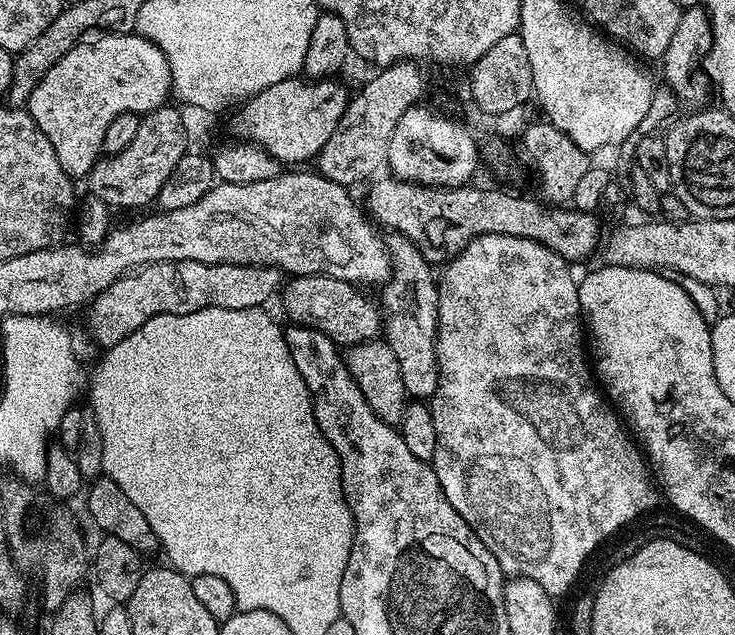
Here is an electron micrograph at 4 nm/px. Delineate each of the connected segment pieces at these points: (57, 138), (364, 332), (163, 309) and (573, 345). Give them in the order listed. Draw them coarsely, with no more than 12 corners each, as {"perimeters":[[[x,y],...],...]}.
{"perimeters":[[[139,34],[85,38],[26,111],[58,163],[87,177],[106,126],[173,95]],[[297,276],[278,300],[337,346],[382,332],[382,312],[342,278]],[[158,262],[87,305],[107,350],[162,314],[250,310],[282,288],[265,264]],[[569,261],[438,276],[430,463],[553,598],[655,506]]]}

